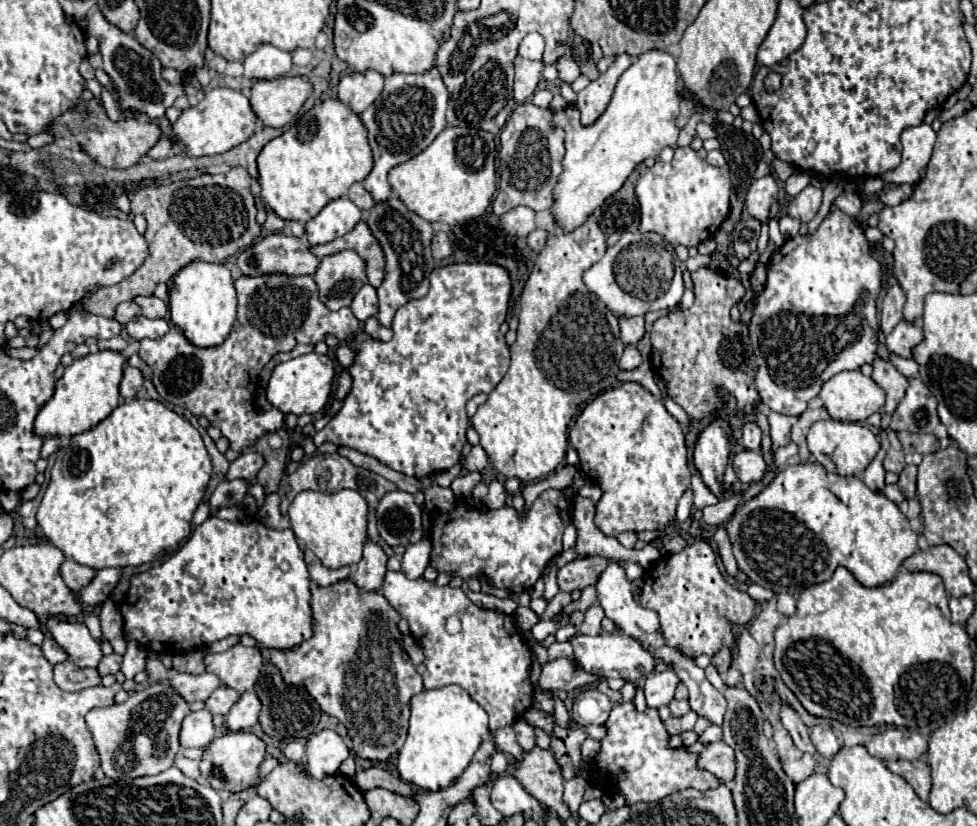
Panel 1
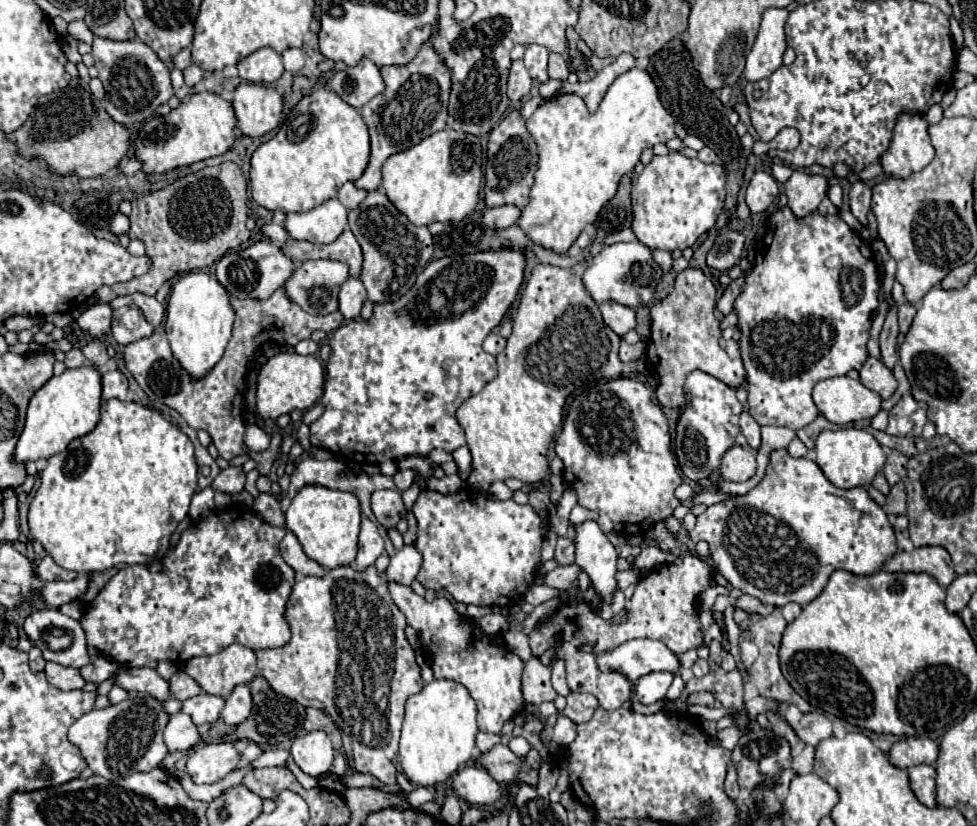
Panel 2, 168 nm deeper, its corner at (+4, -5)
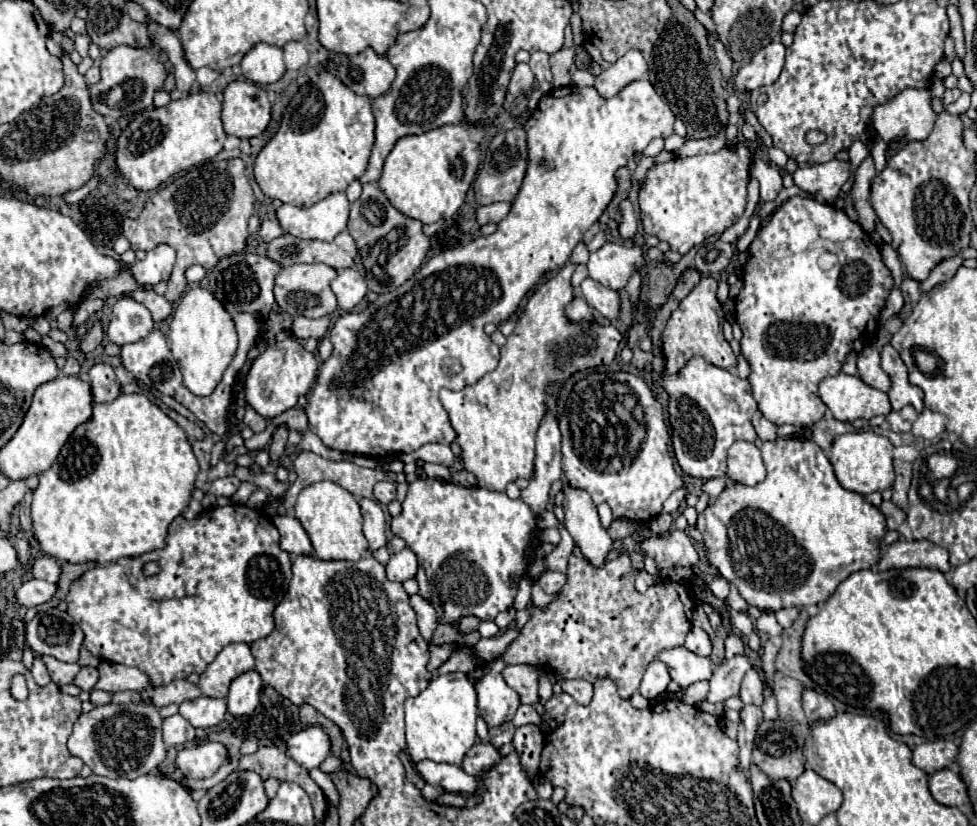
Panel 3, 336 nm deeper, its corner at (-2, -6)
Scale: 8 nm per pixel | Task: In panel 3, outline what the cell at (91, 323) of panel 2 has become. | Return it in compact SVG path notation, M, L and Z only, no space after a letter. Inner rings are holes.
M95 320L89 328L89 332L83 336L81 340L81 350L87 354L91 350L95 350L101 342L103 342L103 336L105 336L105 330L103 330L103 322L101 320Z

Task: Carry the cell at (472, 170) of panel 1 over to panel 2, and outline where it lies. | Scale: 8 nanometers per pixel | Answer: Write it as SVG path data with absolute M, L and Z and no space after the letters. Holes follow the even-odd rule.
M441 129L421 143L391 155L383 163L383 189L387 199L413 223L461 221L471 215L481 191L481 141L463 131Z

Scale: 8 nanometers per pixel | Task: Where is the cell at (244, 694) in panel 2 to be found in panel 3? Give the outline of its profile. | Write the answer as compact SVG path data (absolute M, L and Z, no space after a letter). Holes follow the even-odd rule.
M255 670L245 672L243 676L235 678L231 682L231 688L229 688L229 694L227 694L227 710L233 716L251 714L259 704L261 688L263 688L261 676Z

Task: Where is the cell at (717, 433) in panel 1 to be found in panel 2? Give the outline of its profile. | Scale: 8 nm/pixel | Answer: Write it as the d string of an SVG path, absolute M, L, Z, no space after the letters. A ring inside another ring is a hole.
M691 371L687 375L685 401L687 401L687 405L683 407L679 421L677 421L677 427L675 427L675 455L677 455L679 467L685 473L685 477L689 477L691 481L701 481L705 477L711 477L719 469L719 461L721 461L723 453L735 443L735 437L741 433L739 415L743 411L743 403L739 403L739 399L735 397L733 387L725 385L723 381L719 381L713 375L703 373L703 371Z

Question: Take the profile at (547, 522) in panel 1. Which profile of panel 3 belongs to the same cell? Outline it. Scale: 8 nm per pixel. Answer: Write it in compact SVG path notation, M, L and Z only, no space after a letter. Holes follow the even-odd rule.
M417 478L409 490L407 490L407 498L403 500L403 512L393 518L391 522L391 530L395 536L401 536L407 546L417 554L419 558L419 572L417 572L417 582L419 582L419 594L423 598L427 598L433 606L437 606L439 610L439 620L441 622L457 622L459 618L467 616L467 614L475 614L477 618L481 620L493 620L499 612L507 610L513 606L513 600L515 600L515 594L517 594L517 588L513 586L513 578L519 578L525 574L525 568L527 568L527 558L525 558L525 552L531 544L531 538L533 538L533 530L537 528L537 514L521 500L511 500L507 498L503 492L491 492L491 490L485 490L485 488L479 488L479 486L473 486L473 488L467 488L467 486L459 486L459 484L453 484L453 482L437 482L437 480L429 480L429 478Z

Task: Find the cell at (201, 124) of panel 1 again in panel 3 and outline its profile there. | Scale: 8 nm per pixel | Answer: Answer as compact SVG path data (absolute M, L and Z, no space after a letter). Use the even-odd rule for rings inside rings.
M211 92L187 94L163 108L149 108L117 138L117 168L125 180L137 190L155 190L173 174L189 166L203 164L223 150L227 134L221 120L221 102Z

